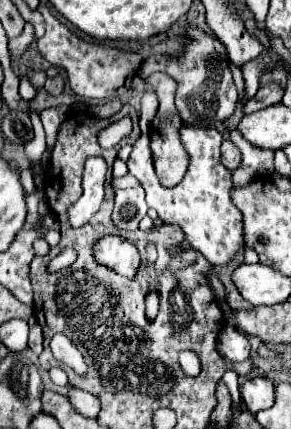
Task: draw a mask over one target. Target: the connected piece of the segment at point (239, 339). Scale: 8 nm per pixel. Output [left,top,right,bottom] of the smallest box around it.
[218,323,250,361]

